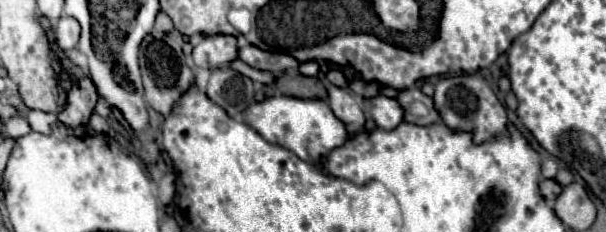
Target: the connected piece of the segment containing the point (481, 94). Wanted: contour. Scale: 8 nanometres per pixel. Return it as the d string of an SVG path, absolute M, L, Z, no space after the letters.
M451 75L451 77L441 79L435 85L433 101L435 101L435 107L437 107L443 123L451 129L471 131L475 135L473 137L475 143L489 141L491 137L507 131L505 107L499 103L491 85L479 75Z

